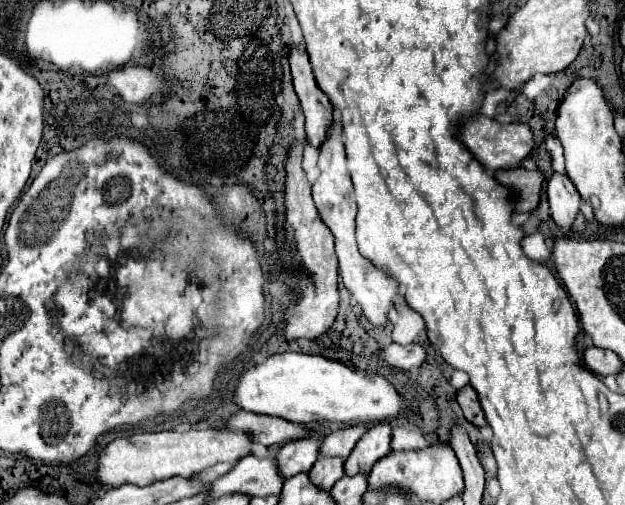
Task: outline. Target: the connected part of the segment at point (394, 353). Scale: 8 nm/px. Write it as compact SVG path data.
M390 343L388 347L384 347L380 351L380 357L392 365L392 367L398 367L402 371L408 371L414 367L420 367L424 361L426 361L426 351L422 345L398 345L398 343Z

